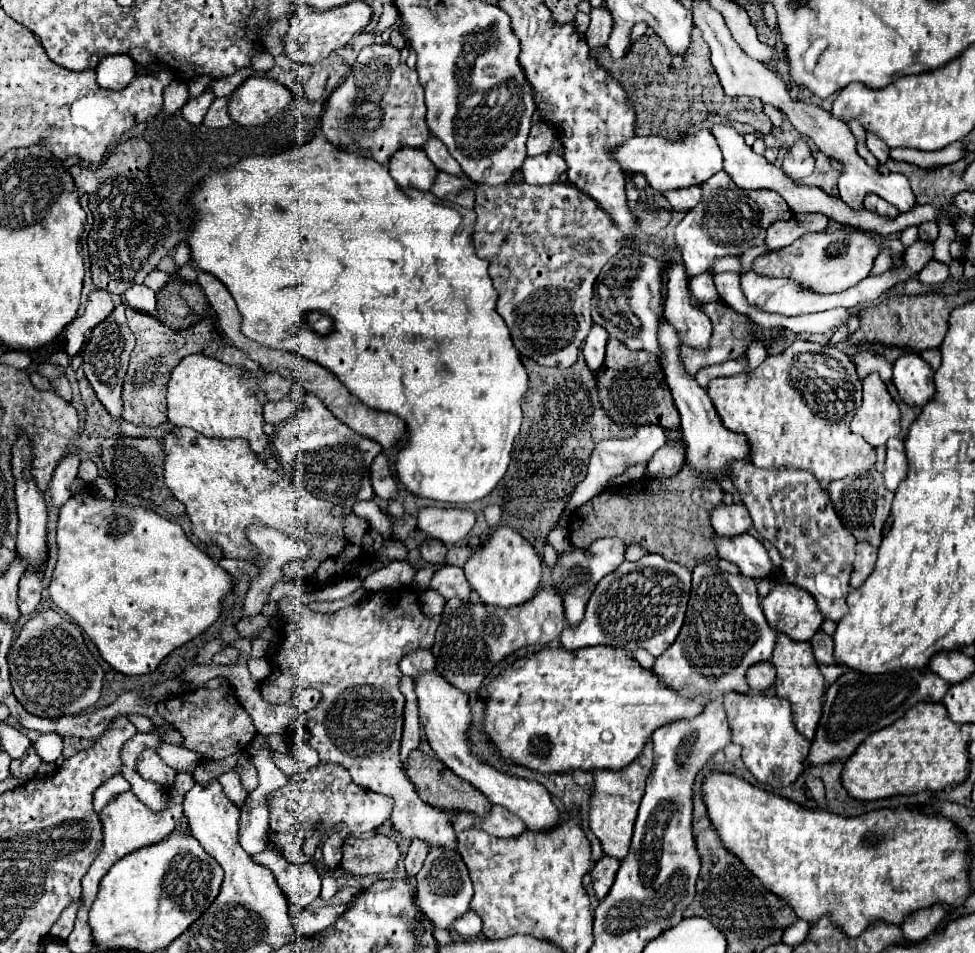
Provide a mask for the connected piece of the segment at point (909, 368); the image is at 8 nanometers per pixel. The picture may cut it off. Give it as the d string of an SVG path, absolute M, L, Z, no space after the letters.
M904 354L894 362L894 386L898 388L900 398L912 406L922 408L928 404L934 394L934 370L918 356L918 354Z

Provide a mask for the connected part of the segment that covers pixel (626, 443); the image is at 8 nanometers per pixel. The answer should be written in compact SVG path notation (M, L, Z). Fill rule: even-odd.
M640 426L638 432L628 438L628 440L604 440L600 442L594 452L592 452L592 458L590 458L590 464L588 464L588 474L586 478L576 486L566 510L574 512L576 508L580 508L582 504L586 504L588 500L592 500L594 496L598 496L602 490L606 490L606 484L612 476L620 476L624 472L624 468L630 468L630 466L638 466L638 464L648 464L652 460L652 456L668 444L668 434L664 428L660 426Z

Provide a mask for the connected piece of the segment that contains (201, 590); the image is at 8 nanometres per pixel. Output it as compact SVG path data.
M86 484L86 488L78 494L74 494L62 508L60 508L60 516L58 516L58 528L56 528L56 542L58 542L58 562L50 580L50 598L52 602L62 608L88 636L90 640L96 644L96 648L100 650L102 658L118 672L128 674L128 676L140 676L140 674L148 674L152 670L156 670L158 662L162 662L174 648L186 644L188 640L196 638L198 634L202 634L210 624L216 622L216 618L220 616L220 606L222 606L222 598L228 594L228 590L232 588L232 580L228 576L226 570L222 570L208 554L204 554L200 548L196 548L184 534L182 526L176 522L170 522L162 516L158 516L154 510L142 508L142 506L134 506L134 504L126 504L120 500L102 500L92 492L92 486Z

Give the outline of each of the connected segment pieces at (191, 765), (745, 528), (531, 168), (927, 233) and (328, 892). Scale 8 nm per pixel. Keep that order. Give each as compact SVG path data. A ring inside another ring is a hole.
M162 744L158 748L158 754L160 758L170 766L174 768L176 772L186 772L186 770L194 770L196 766L202 764L202 754L196 754L192 750L186 750L182 746L172 746L172 744Z
M732 504L732 506L720 506L716 512L712 512L712 526L716 534L724 538L736 538L740 534L750 532L752 518L744 506Z
M548 152L548 154L540 154L534 158L526 158L522 172L528 184L532 186L542 186L542 184L556 184L560 180L564 180L562 172L566 172L568 166L564 162L562 156Z
M924 222L920 226L920 240L928 240L928 242L934 242L938 236L938 226L936 222Z
M320 870L320 878L322 878L322 900L330 900L338 888L336 888L336 878L328 872L328 870Z

